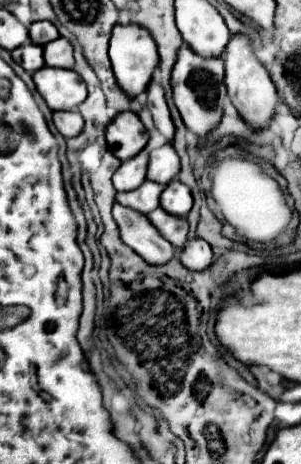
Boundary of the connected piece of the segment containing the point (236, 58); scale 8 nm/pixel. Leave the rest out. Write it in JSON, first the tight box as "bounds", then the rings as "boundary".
{"bounds":[225,33,277,127],"boundary":[[[235,33],[231,35],[227,47],[225,47],[225,83],[227,83],[227,95],[231,99],[231,103],[235,105],[235,109],[245,117],[245,121],[251,127],[265,127],[269,123],[269,119],[273,117],[273,107],[277,101],[277,93],[275,93],[275,85],[271,83],[269,71],[259,63],[259,59],[255,57],[253,51],[253,43],[247,35],[243,33]]]}

